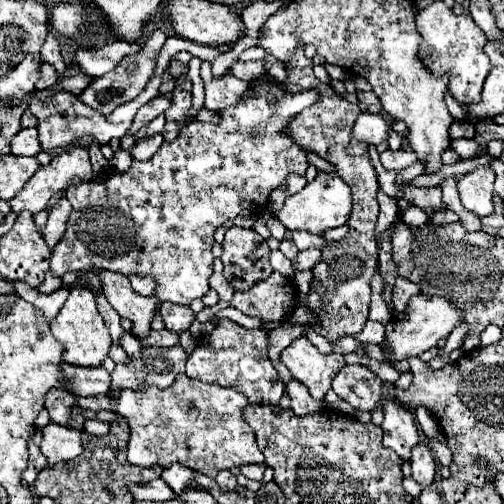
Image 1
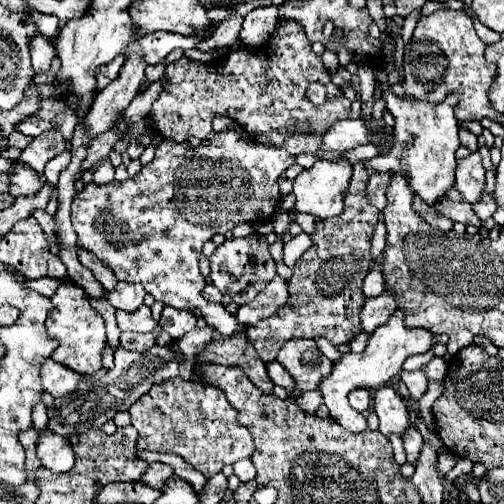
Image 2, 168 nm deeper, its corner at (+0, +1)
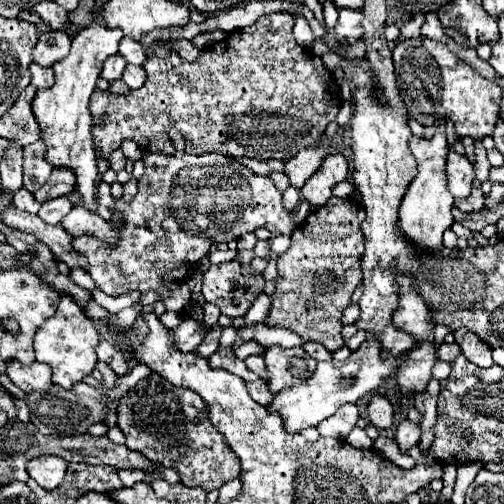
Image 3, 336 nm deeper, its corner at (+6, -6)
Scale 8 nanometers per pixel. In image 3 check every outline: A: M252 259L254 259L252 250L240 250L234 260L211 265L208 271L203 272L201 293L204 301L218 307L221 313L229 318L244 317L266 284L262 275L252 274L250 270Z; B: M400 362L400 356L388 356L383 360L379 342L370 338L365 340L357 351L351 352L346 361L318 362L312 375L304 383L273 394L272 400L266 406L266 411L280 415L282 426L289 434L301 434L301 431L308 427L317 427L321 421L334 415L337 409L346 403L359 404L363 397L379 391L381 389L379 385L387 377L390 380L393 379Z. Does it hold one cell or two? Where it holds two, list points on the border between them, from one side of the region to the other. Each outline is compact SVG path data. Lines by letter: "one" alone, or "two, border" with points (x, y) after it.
A: one
B: one

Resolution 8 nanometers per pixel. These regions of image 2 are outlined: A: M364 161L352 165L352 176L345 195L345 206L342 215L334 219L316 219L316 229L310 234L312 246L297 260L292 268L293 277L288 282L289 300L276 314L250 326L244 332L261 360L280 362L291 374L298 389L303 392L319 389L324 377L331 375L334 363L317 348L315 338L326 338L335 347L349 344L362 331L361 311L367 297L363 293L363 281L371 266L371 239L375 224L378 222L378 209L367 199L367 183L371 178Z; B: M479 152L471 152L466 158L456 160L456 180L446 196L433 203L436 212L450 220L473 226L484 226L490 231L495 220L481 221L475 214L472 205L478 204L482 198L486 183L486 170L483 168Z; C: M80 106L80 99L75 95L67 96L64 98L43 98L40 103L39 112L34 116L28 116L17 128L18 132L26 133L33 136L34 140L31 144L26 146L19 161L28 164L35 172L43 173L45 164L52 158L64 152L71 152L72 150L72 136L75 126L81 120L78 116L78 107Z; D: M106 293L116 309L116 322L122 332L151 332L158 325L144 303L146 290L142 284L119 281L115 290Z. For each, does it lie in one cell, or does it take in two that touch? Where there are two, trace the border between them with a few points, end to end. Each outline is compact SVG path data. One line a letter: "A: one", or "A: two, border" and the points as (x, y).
A: two, border (313, 340), (309, 338), (289, 339), (278, 350), (275, 357), (276, 360)
B: two, border (454, 187), (464, 200), (472, 204)
C: two, border (34, 137), (50, 127), (57, 127), (65, 138), (71, 139)
D: two, border (144, 303), (132, 311), (116, 309)

